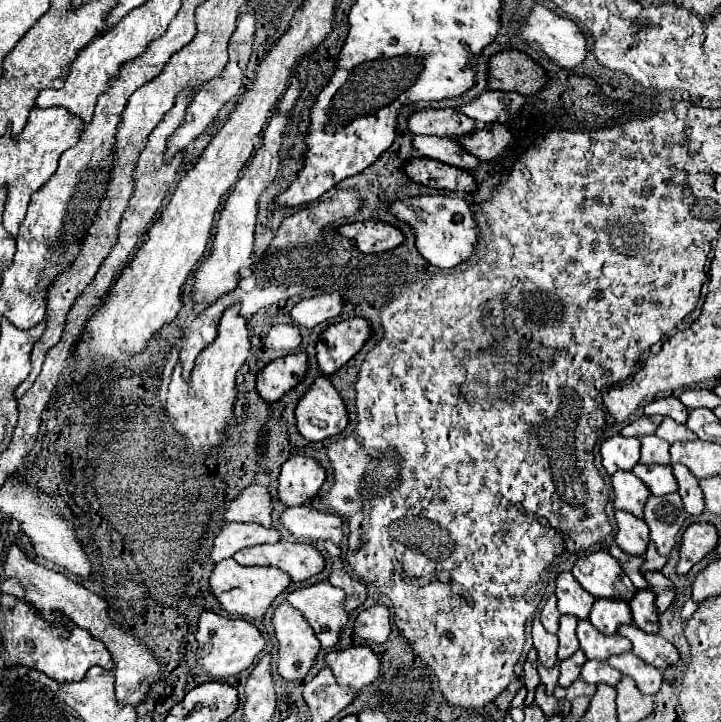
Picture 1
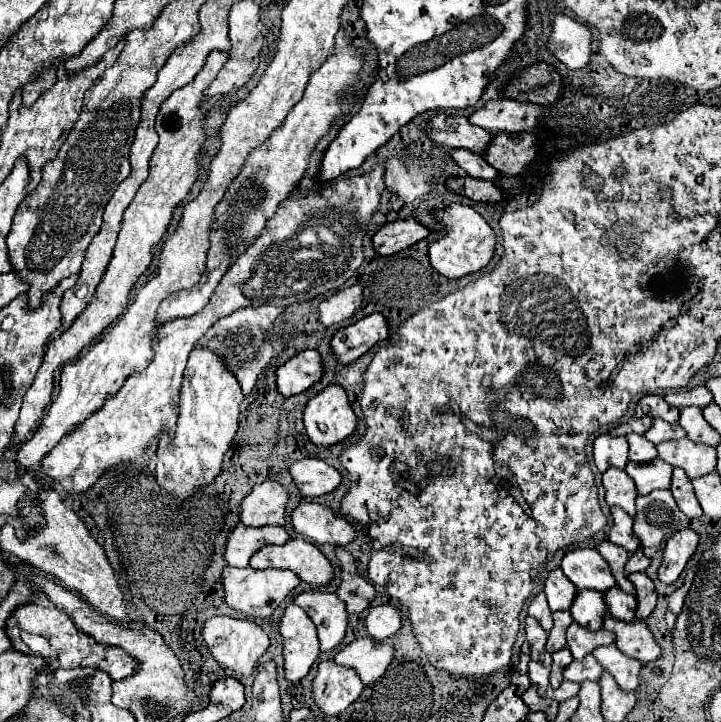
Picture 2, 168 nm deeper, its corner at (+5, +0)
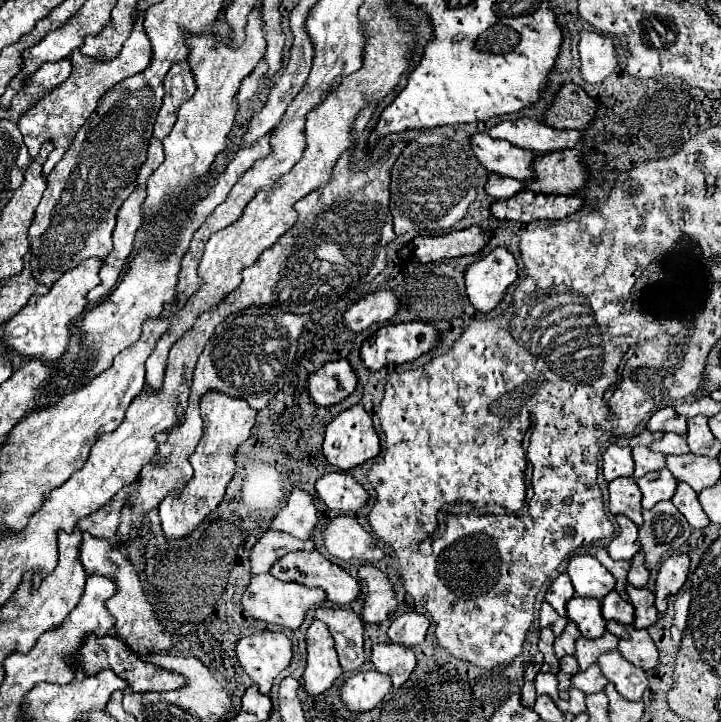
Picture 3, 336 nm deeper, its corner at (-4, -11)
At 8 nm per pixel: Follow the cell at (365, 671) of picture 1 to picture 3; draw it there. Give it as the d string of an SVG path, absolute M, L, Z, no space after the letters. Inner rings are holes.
M375 644L371 652L371 662L379 672L391 672L395 688L403 686L417 666L411 648L401 644Z

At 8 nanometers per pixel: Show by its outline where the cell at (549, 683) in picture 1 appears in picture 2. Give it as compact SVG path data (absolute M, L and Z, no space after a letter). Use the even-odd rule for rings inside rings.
M530 661L528 665L528 677L534 685L538 685L538 693L546 693L548 689L548 675L550 675L550 669L544 667L542 663L536 663L536 661Z

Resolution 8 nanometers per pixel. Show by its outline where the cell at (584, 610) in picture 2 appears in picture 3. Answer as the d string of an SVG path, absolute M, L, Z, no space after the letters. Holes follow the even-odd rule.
M573 596L567 602L567 616L577 624L585 638L599 638L605 632L605 620L601 616L601 602Z

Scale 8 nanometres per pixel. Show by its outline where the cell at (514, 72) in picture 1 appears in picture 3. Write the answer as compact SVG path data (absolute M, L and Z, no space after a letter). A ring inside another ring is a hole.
M567 82L557 92L553 106L545 112L545 122L559 130L587 130L595 118L595 108L597 102L581 86Z

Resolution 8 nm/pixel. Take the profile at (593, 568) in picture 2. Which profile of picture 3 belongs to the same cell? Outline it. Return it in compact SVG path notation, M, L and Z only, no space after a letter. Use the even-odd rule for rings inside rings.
M573 556L567 574L575 586L577 596L603 600L615 588L615 578L599 564L595 556Z

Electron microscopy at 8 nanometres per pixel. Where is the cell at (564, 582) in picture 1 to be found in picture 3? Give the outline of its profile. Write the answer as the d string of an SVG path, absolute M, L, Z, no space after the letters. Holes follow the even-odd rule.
M561 574L561 576L549 586L549 590L547 590L547 594L545 594L545 600L555 608L555 612L557 612L559 616L565 616L565 604L573 598L573 594L575 594L575 590L573 590L573 584L571 584L569 576L567 576L567 574Z

